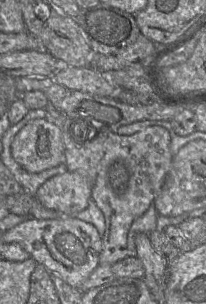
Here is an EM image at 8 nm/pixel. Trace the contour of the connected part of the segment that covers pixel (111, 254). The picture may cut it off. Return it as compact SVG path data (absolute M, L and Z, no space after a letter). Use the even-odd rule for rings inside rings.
M149 126L132 135L107 132L105 151L92 185L91 199L102 211L105 232L99 264L113 265L128 256L127 235L132 223L142 216L161 191L173 155L170 134L161 126Z

